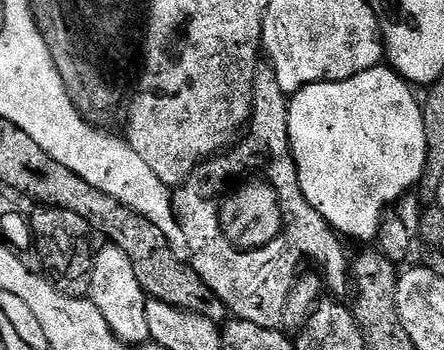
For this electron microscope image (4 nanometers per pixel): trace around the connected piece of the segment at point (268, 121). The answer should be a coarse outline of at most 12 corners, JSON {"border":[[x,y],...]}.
{"border":[[258,66],[247,130],[172,192],[188,262],[282,326],[304,259],[351,259],[299,189],[289,99]]}

